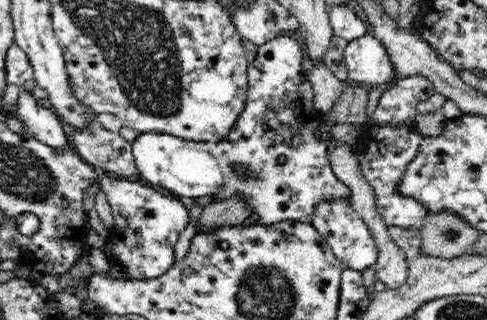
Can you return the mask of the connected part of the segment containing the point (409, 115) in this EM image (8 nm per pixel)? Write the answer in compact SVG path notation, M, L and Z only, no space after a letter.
M407 76L381 93L378 106L369 119L374 124L411 125L417 116L418 102L429 99L435 93L434 84L425 76Z

